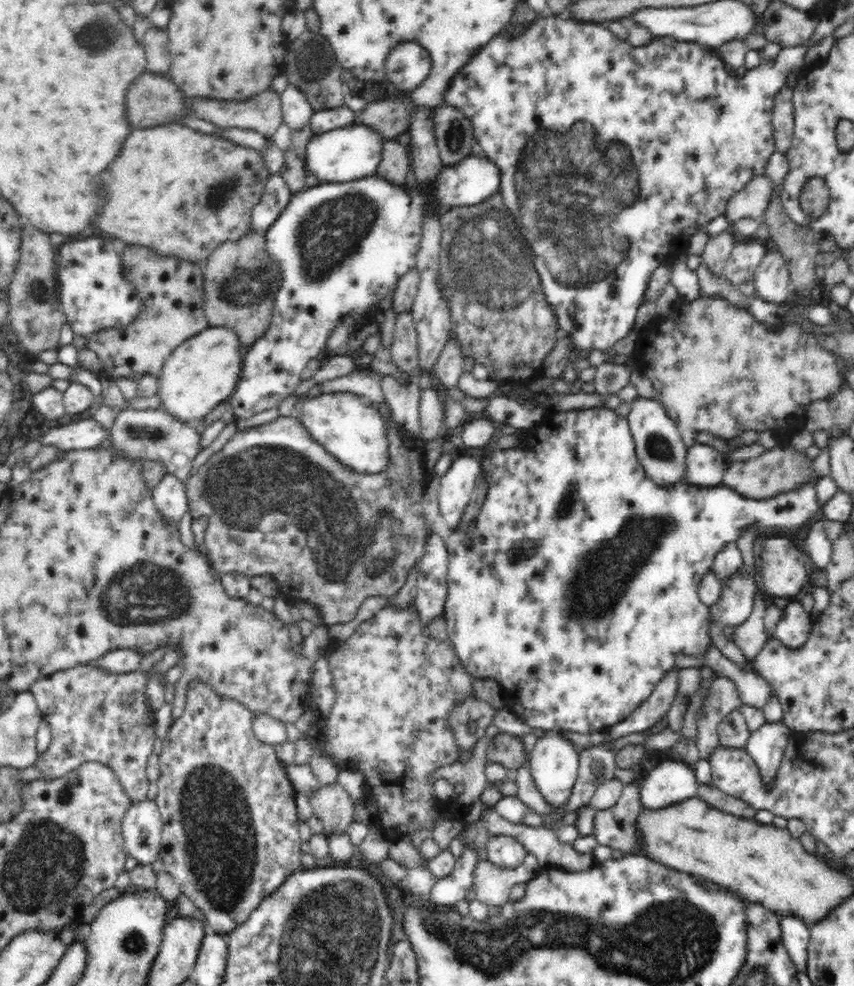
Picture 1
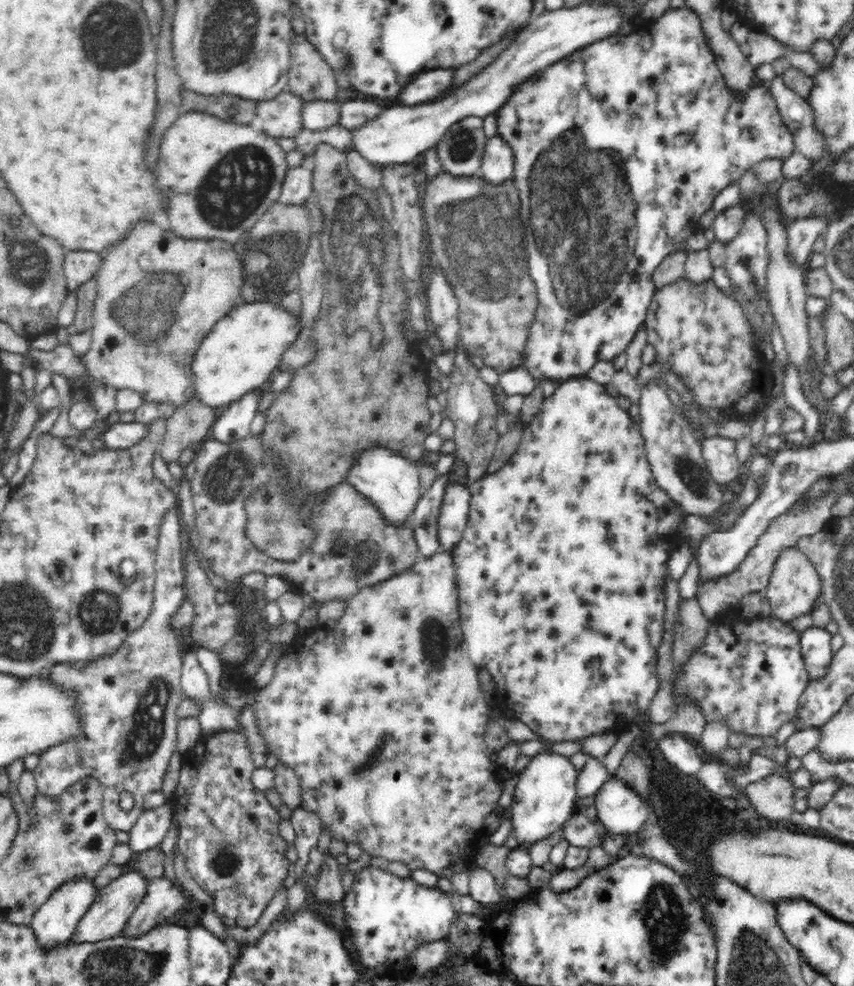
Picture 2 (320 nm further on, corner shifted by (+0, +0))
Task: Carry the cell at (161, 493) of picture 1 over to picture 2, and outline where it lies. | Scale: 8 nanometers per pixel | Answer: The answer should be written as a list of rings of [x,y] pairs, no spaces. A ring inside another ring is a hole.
[[[167,509],[159,525],[159,543],[155,562],[155,580],[153,584],[153,608],[149,611],[141,627],[130,632],[118,650],[112,654],[101,656],[90,662],[88,668],[74,670],[66,663],[54,665],[49,678],[58,686],[76,692],[81,704],[83,718],[83,735],[63,741],[59,745],[51,745],[40,756],[37,768],[33,771],[37,783],[37,792],[44,797],[60,798],[76,781],[84,777],[94,777],[103,787],[102,813],[107,824],[116,830],[127,833],[134,827],[142,811],[146,795],[152,791],[160,791],[164,776],[168,770],[172,754],[177,750],[177,728],[180,718],[177,710],[183,698],[186,697],[181,687],[181,672],[183,667],[182,652],[178,646],[178,636],[171,626],[171,618],[186,600],[184,588],[184,570],[182,568],[183,524],[180,524],[180,512]],[[129,790],[136,802],[132,810],[124,812],[120,808],[120,792]]]

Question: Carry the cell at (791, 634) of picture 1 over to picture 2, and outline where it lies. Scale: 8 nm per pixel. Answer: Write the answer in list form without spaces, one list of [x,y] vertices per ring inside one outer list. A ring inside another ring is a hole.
[[[812,627],[800,632],[799,644],[809,681],[826,676],[833,656],[830,640],[833,636],[826,629]]]

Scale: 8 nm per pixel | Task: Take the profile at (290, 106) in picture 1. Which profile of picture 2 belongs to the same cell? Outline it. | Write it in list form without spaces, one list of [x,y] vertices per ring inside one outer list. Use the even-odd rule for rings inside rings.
[[[306,101],[302,107],[302,122],[306,129],[323,130],[339,123],[341,104],[333,101]]]

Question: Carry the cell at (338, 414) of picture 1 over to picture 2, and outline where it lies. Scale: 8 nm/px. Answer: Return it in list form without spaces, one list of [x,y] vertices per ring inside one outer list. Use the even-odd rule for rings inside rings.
[[[378,446],[372,450],[364,450],[356,458],[354,468],[347,471],[346,482],[353,484],[358,492],[371,501],[390,525],[400,526],[407,522],[424,492],[420,486],[420,467],[416,466],[416,462],[411,458],[402,458],[396,451]]]

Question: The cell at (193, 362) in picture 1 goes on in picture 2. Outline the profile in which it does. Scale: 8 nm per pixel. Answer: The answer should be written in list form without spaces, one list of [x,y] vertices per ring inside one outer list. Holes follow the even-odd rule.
[[[242,302],[212,328],[195,353],[190,370],[192,392],[196,392],[200,402],[207,404],[208,407],[218,408],[240,400],[245,394],[254,392],[257,388],[266,387],[276,375],[285,352],[293,346],[301,330],[300,315],[298,317],[292,315],[278,302]]]

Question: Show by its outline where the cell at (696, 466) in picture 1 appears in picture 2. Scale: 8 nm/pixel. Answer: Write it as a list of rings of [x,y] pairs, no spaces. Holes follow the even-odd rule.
[[[724,436],[706,437],[701,442],[701,455],[712,479],[718,484],[743,479],[741,462],[736,454],[735,440]]]

